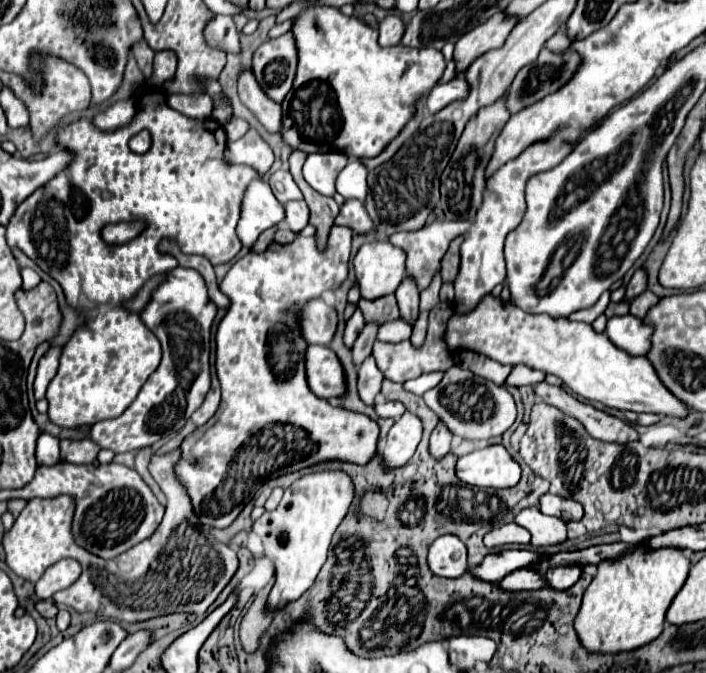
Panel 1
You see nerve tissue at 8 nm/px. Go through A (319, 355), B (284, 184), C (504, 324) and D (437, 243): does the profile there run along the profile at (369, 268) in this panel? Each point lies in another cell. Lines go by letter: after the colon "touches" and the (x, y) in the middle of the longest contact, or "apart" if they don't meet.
A: apart
B: apart
C: apart
D: touches (402, 253)

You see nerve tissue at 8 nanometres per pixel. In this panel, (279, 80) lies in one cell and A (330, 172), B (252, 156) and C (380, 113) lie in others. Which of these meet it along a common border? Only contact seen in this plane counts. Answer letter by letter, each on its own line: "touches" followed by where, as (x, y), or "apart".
A: apart
B: apart
C: touches (296, 65)

